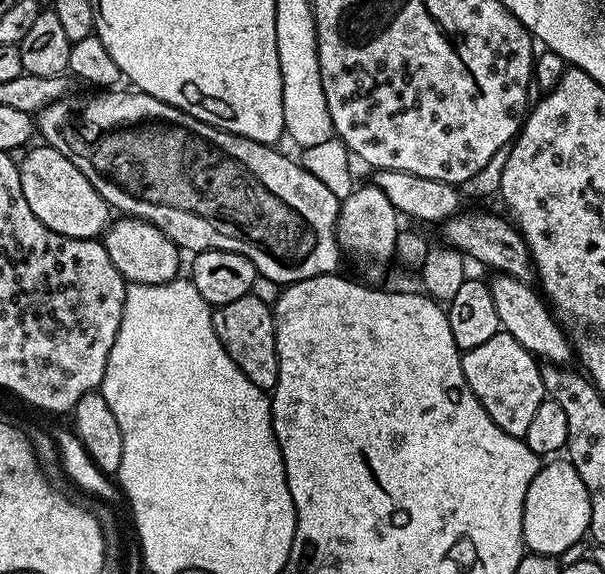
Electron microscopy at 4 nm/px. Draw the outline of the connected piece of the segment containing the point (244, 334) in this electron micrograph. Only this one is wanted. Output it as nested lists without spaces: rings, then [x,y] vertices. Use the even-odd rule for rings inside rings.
[[[249,295],[242,299],[234,299],[234,303],[226,303],[213,308],[212,322],[214,331],[226,347],[226,355],[234,359],[234,363],[254,383],[254,387],[271,391],[278,383],[278,351],[276,350],[276,318],[273,306]]]

